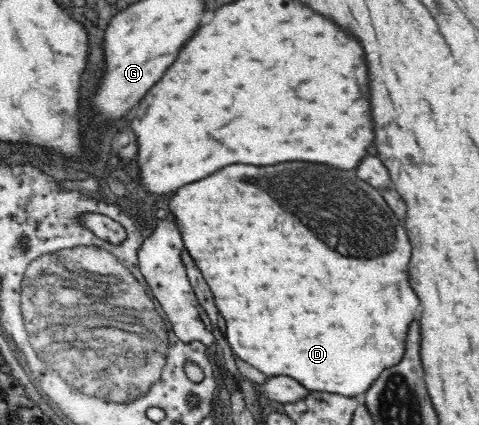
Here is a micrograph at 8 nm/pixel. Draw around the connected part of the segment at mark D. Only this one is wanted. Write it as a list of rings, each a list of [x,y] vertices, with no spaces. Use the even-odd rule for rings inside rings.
[[[290,161],[290,163],[284,163],[284,165],[270,165],[270,167],[260,167],[260,169],[256,169],[254,165],[228,165],[228,167],[212,173],[210,177],[204,177],[202,181],[180,187],[172,195],[168,205],[170,205],[170,211],[176,219],[175,224],[182,241],[184,241],[184,249],[190,253],[196,267],[202,271],[202,277],[206,279],[210,291],[214,293],[214,301],[216,301],[222,317],[226,319],[225,338],[232,345],[233,353],[240,355],[244,361],[248,361],[256,369],[260,369],[265,376],[272,377],[274,375],[274,377],[278,377],[282,375],[290,377],[292,380],[296,379],[296,382],[306,390],[361,398],[385,369],[388,369],[394,363],[397,364],[403,358],[406,347],[406,333],[408,333],[408,327],[414,321],[416,311],[418,311],[418,297],[408,285],[410,243],[408,243],[408,237],[406,237],[406,231],[404,231],[402,223],[396,219],[396,215],[384,203],[380,192],[376,191],[372,185],[364,183],[362,179],[356,179],[356,173],[352,169],[344,171],[344,169],[334,169],[330,165],[308,163],[308,161]],[[346,225],[352,231],[358,231],[358,227],[362,227],[362,231],[358,231],[360,235],[358,237],[346,235]]]

